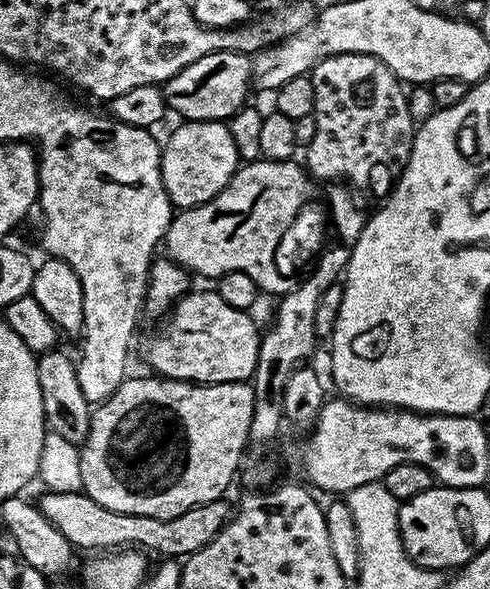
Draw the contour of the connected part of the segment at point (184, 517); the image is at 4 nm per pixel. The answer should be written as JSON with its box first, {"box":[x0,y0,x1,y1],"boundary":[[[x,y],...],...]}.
{"box":[37,491,233,558],"boundary":[[[44,491],[43,497],[37,500],[40,511],[53,527],[61,532],[68,539],[68,542],[75,550],[81,548],[99,548],[95,550],[142,550],[144,553],[156,552],[159,558],[186,558],[197,550],[209,546],[217,534],[231,520],[233,515],[233,504],[227,498],[205,502],[201,506],[193,506],[193,510],[185,510],[177,518],[162,520],[161,518],[145,518],[141,514],[117,514],[113,510],[105,510],[105,506],[97,506],[93,498],[89,498],[86,492],[49,492]]]}

